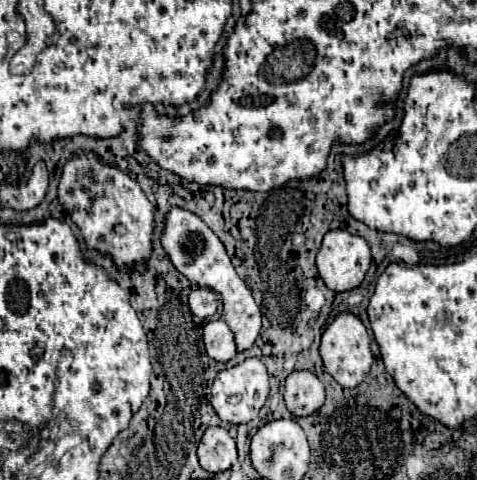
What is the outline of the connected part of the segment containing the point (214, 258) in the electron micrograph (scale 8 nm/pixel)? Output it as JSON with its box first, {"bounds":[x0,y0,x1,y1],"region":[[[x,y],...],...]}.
{"bounds":[161,206,261,350],"region":[[[173,206],[167,214],[165,214],[165,228],[161,234],[161,244],[169,256],[169,260],[173,262],[173,266],[189,280],[195,282],[199,286],[211,286],[215,292],[221,294],[223,300],[223,318],[227,320],[227,324],[231,326],[233,334],[235,334],[235,342],[237,342],[237,350],[247,350],[255,344],[259,332],[261,332],[261,312],[259,306],[255,304],[251,290],[247,288],[247,284],[239,278],[239,274],[235,272],[231,258],[225,252],[223,242],[219,240],[219,236],[193,212]]]}

